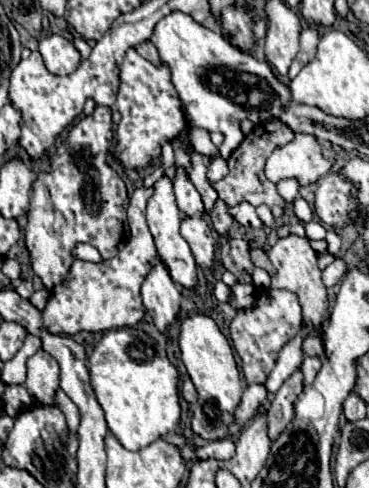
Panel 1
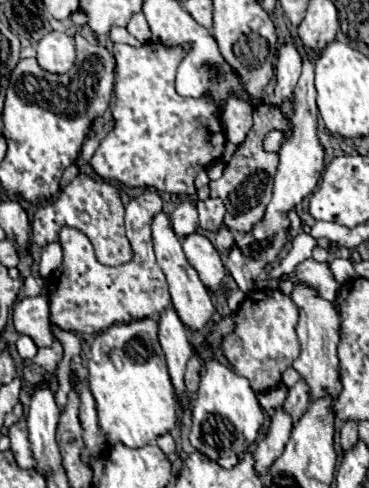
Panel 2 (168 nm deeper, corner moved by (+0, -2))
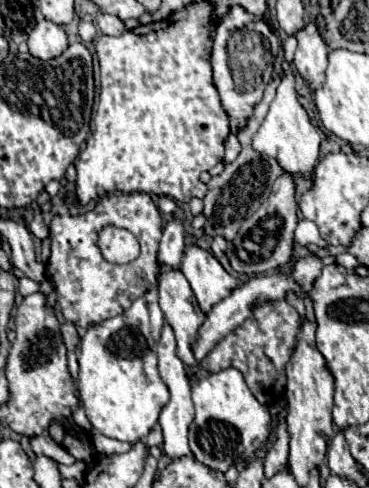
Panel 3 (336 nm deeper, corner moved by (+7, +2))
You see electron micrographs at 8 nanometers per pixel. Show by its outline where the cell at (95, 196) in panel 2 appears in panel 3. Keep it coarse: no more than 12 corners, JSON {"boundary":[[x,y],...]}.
{"boundary":[[116,226],[100,230],[98,248],[108,262],[132,262],[136,238]]}

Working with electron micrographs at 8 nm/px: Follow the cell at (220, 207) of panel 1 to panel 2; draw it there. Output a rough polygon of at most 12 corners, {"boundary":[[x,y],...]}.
{"boundary":[[221,228],[215,238],[215,248],[229,254],[233,236],[227,228]]}

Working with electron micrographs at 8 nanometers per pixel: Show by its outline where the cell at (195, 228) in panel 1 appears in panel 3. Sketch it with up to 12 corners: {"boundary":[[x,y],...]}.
{"boundary":[[198,244],[180,270],[202,312],[236,288],[222,264]]}

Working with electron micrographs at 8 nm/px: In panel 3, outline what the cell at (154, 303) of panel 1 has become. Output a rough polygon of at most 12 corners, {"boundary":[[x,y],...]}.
{"boundary":[[164,324],[158,342],[160,378],[170,390],[162,408],[164,448],[170,458],[190,454],[194,420],[190,378]]}

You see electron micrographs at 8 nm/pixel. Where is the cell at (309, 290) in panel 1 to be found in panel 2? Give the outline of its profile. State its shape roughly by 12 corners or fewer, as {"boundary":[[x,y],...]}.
{"boundary":[[295,284],[301,354],[293,368],[309,400],[341,394],[339,316]]}

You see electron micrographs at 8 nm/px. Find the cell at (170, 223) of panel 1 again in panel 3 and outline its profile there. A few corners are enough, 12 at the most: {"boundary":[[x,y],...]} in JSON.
{"boundary":[[160,266],[158,302],[196,374],[190,344],[206,316],[180,270]]}

